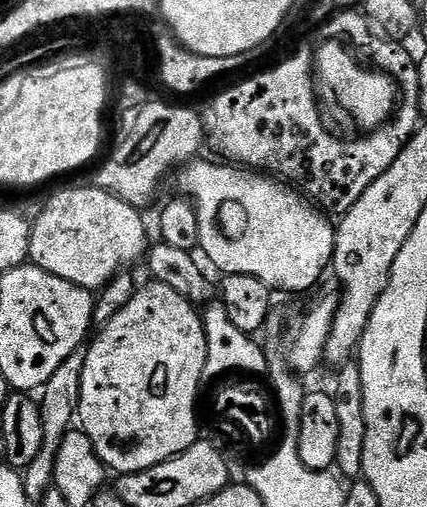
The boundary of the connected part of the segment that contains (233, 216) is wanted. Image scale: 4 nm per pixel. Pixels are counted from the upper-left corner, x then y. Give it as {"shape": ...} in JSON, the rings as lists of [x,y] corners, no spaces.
{"shape":[[[204,158],[193,159],[187,163],[187,166],[181,167],[175,175],[174,181],[179,188],[177,190],[181,195],[188,197],[194,203],[195,210],[198,211],[198,245],[202,246],[208,256],[212,258],[212,263],[223,275],[243,274],[244,276],[256,276],[256,280],[264,280],[264,284],[269,286],[271,291],[287,290],[290,294],[302,294],[305,290],[310,290],[322,278],[322,273],[327,273],[328,267],[334,260],[334,231],[335,223],[319,207],[315,206],[308,198],[304,197],[297,189],[263,173],[252,171],[248,168],[233,166],[230,164],[221,164],[216,166],[212,162],[204,161]]]}

